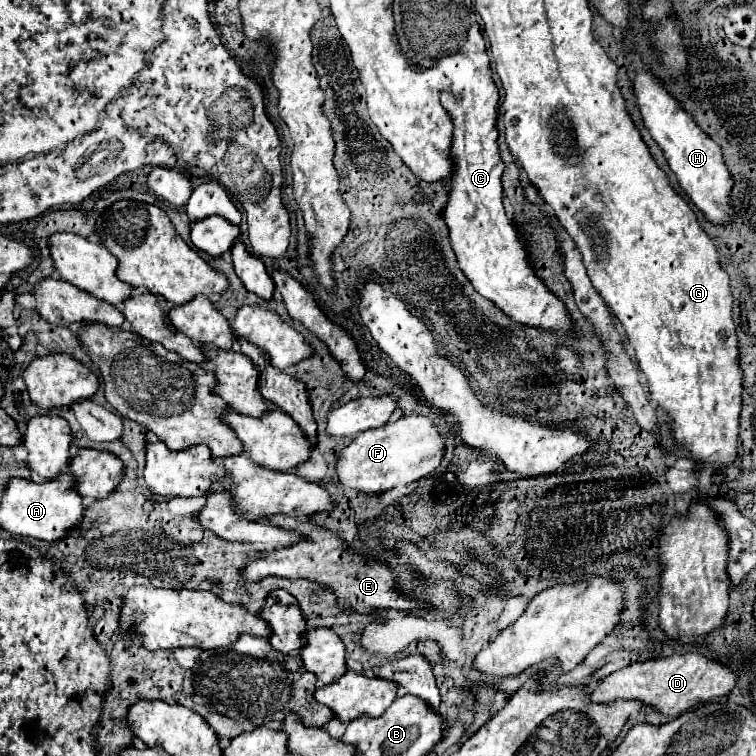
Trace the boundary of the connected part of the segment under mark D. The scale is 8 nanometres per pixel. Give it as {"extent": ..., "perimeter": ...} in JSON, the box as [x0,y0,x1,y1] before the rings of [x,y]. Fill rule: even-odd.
{"extent":[590,654,736,720],"perimeter":[[[674,654],[670,658],[646,660],[634,666],[626,666],[618,672],[608,674],[598,682],[598,688],[590,694],[592,702],[616,702],[616,700],[638,700],[644,706],[658,710],[660,716],[672,720],[682,712],[710,702],[716,696],[726,696],[736,684],[736,674],[718,660],[700,654]]]}

